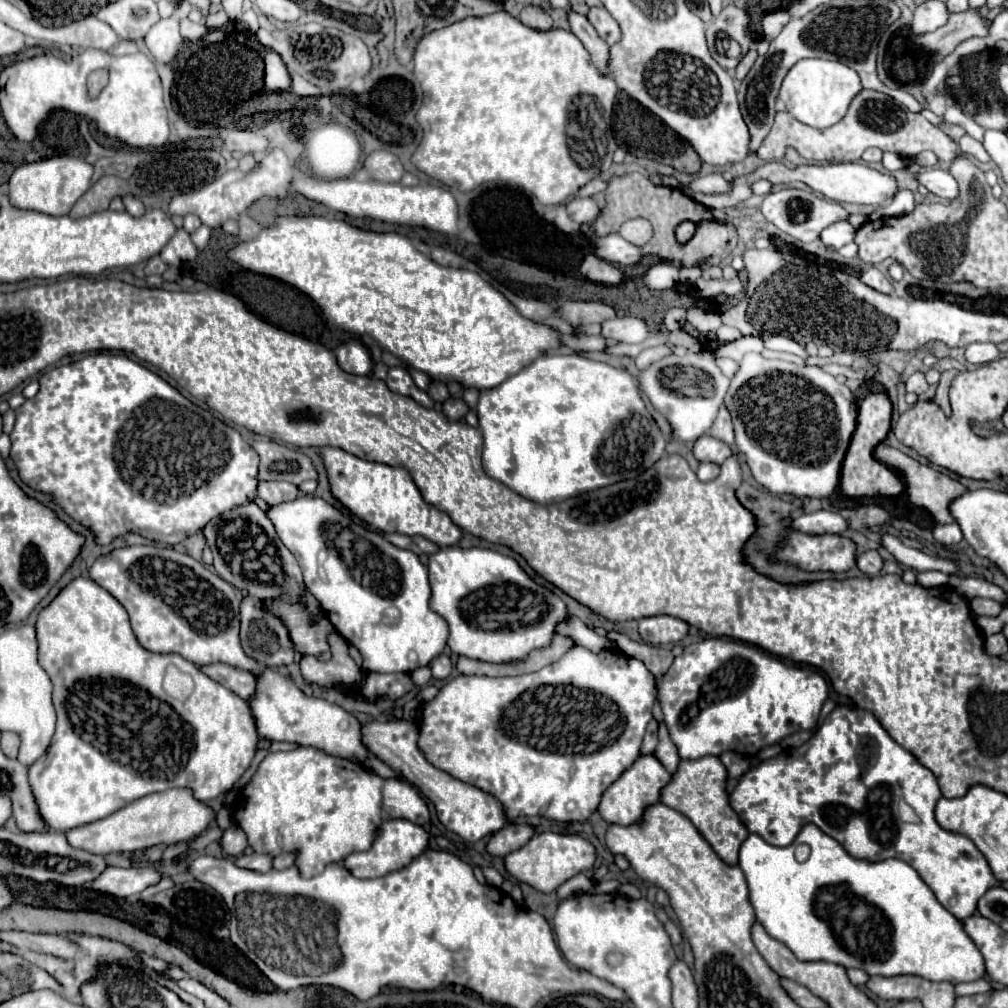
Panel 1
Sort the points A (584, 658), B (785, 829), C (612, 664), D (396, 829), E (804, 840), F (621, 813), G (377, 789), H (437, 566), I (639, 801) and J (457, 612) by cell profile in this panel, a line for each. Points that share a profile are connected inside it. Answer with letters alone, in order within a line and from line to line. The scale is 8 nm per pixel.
A C
B
D
E
F I
G
H J

